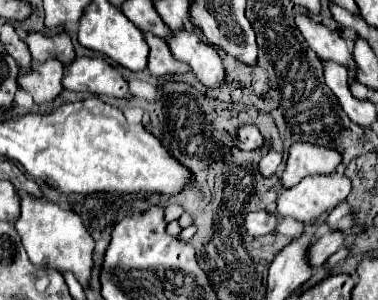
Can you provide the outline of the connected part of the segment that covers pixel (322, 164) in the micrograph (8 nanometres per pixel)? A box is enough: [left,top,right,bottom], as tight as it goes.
[282,143,340,187]

